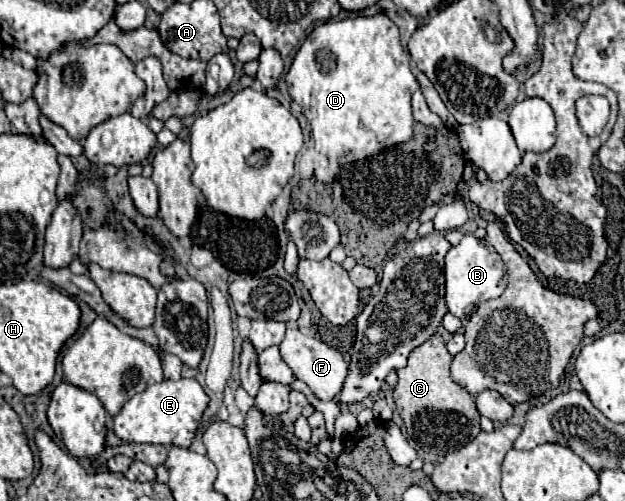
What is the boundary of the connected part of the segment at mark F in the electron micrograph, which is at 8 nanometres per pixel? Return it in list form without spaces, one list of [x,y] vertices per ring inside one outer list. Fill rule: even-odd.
[[[295,325],[287,327],[285,339],[281,341],[279,349],[281,349],[281,355],[283,355],[285,363],[289,363],[289,367],[297,375],[297,379],[301,379],[303,383],[307,383],[309,389],[319,399],[333,399],[333,397],[337,397],[337,393],[343,387],[343,379],[347,375],[347,365],[343,361],[343,355],[337,349],[325,345],[323,341],[319,341],[319,339],[315,339],[311,335],[301,333]]]

